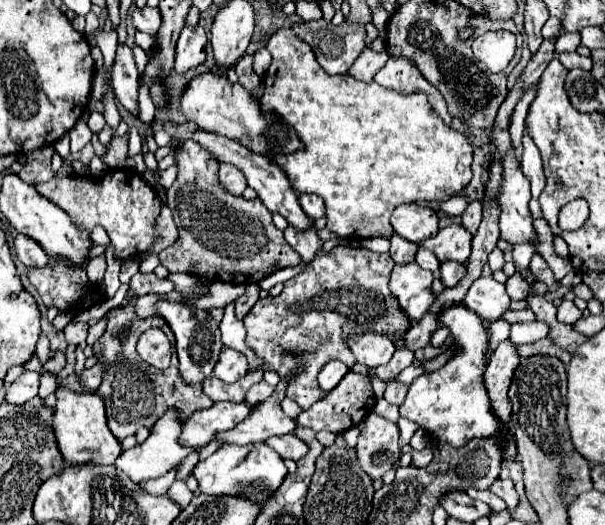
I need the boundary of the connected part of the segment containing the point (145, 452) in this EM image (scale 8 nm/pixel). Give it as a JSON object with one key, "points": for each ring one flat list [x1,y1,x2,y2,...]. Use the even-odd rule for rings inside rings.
{"points":[[170,410,168,414,164,414,164,418,160,418,160,422,156,422,156,426,150,430,150,436,144,444,138,444,130,450,124,450,120,456,118,456,118,470,122,470,132,482,146,482,146,480,152,480,152,478,158,478,162,474,166,474,168,470,172,468,178,468,180,462,194,450,188,450,188,448,182,448,178,444,178,436,180,436,180,418,178,418,178,412,176,410]]}

